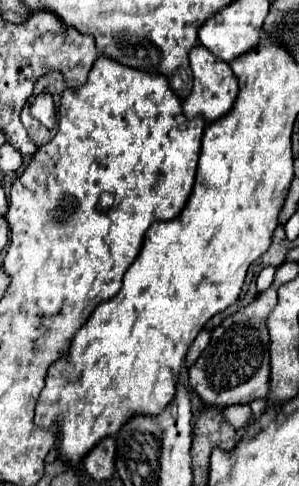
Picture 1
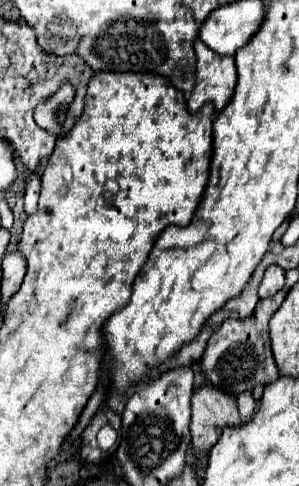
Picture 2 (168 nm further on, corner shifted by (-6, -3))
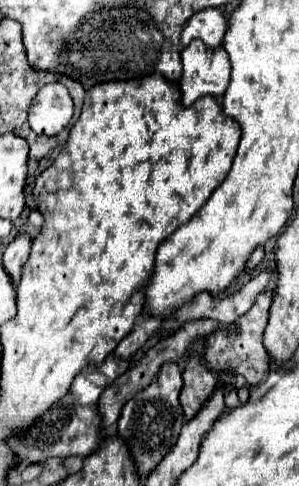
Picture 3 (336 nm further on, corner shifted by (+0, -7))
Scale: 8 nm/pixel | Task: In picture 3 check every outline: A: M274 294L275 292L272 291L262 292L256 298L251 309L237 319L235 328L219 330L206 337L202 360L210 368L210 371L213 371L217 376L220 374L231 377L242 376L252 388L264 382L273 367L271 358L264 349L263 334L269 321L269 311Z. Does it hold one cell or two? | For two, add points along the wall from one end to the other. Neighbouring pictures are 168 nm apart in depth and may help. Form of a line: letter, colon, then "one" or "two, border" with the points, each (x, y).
A: one

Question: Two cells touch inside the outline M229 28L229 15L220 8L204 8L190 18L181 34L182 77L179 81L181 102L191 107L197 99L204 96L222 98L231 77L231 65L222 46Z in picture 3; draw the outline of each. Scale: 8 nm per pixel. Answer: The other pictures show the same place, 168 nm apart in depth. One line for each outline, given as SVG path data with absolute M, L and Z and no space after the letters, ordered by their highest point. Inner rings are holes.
M204 8L190 18L181 34L181 46L201 40L210 49L218 49L229 28L229 15L220 8Z
M201 40L181 48L182 77L179 81L181 102L191 107L204 96L222 98L231 77L231 65L223 46L210 49Z

